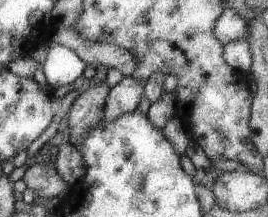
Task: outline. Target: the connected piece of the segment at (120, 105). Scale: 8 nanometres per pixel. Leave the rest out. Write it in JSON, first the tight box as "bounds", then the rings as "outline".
{"bounds":[103,76,143,121],"outline":[[[132,76],[124,77],[121,82],[109,90],[103,118],[106,121],[132,112],[143,97],[143,86]]]}

